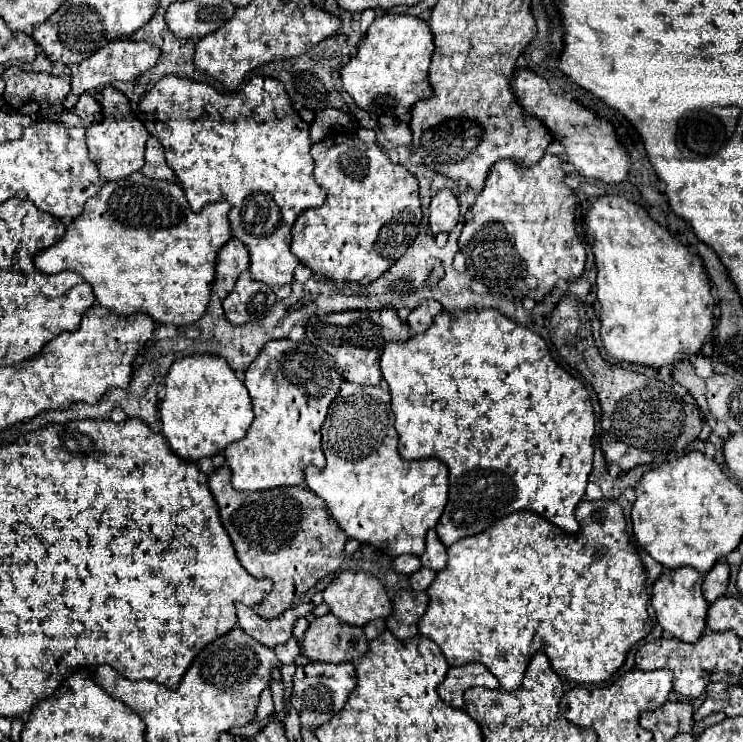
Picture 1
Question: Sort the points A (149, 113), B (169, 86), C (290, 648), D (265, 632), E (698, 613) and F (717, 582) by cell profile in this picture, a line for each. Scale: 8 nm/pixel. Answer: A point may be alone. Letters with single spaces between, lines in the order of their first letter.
A B
C
D
E
F

